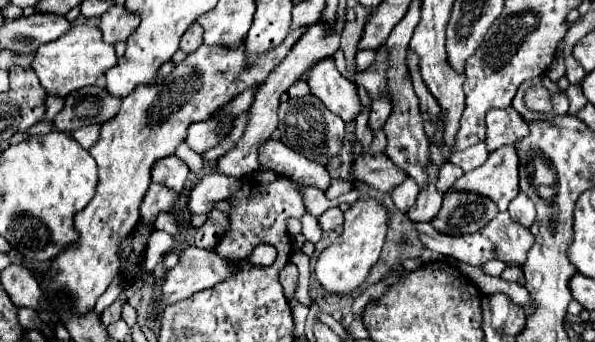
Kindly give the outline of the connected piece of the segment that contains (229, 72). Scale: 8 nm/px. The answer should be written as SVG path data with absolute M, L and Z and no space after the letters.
M307 26L291 30L279 48L271 48L271 52L267 52L263 60L255 60L253 66L249 66L243 56L243 44L239 44L239 48L203 44L197 52L177 64L169 76L159 76L151 84L141 84L123 98L119 114L101 126L99 140L89 150L99 170L97 194L81 212L75 214L75 228L79 228L81 234L79 240L51 262L45 292L49 310L39 312L43 320L57 318L57 310L51 300L51 294L57 290L65 290L65 294L69 294L75 314L85 314L95 306L95 300L119 274L119 242L139 224L139 204L151 184L153 164L163 156L175 154L193 122L211 118L215 108L231 102L243 90L263 84L305 30Z

